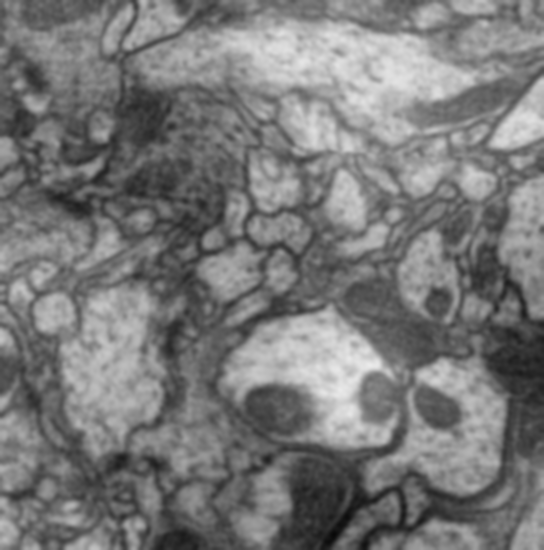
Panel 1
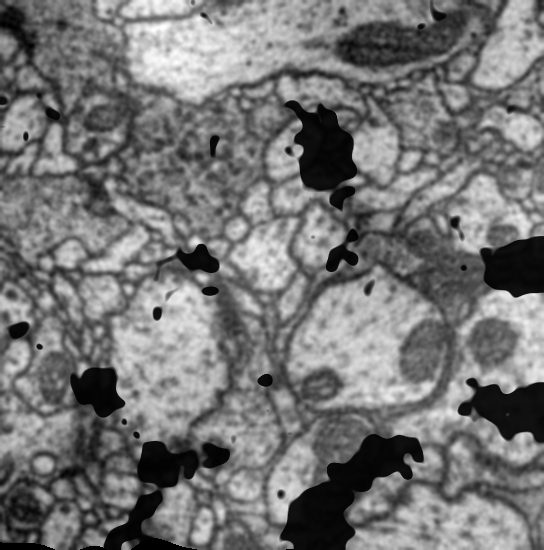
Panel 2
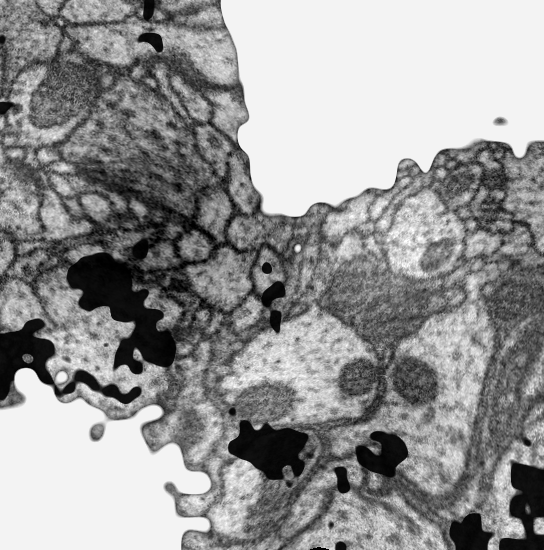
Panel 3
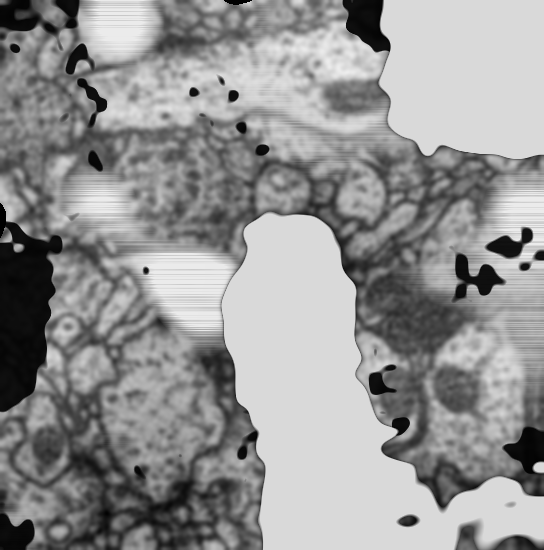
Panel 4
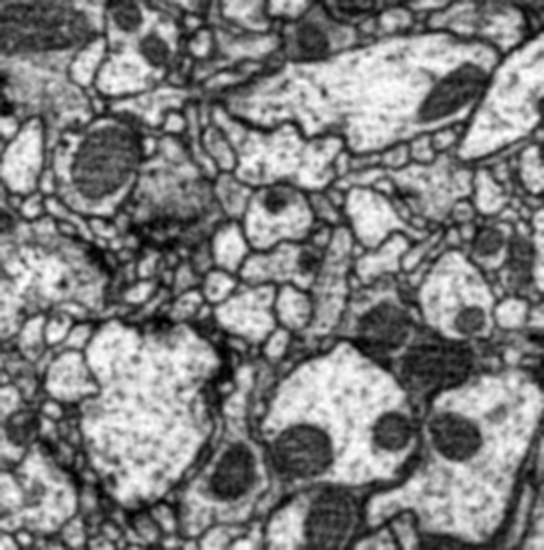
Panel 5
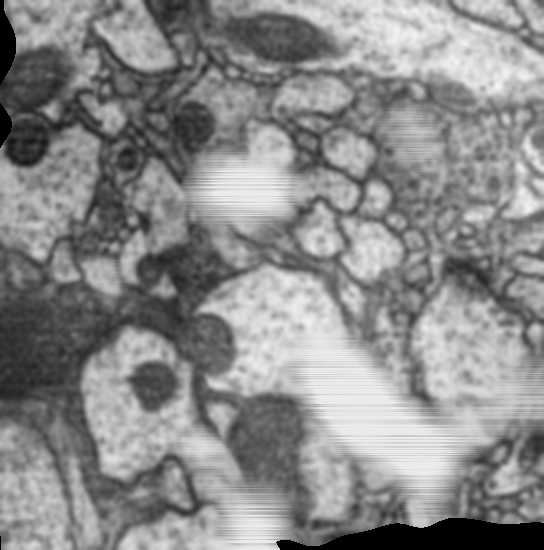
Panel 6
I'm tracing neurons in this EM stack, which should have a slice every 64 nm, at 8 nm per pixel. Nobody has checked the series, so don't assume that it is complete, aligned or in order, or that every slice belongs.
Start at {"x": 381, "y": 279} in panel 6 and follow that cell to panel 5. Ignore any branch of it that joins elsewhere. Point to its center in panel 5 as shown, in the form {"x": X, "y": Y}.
{"x": 247, "y": 314}

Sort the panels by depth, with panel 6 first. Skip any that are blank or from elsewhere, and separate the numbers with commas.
6, 2, 4, 1, 3, 5

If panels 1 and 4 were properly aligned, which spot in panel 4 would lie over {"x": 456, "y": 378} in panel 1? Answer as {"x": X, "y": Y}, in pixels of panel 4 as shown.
{"x": 478, "y": 345}

